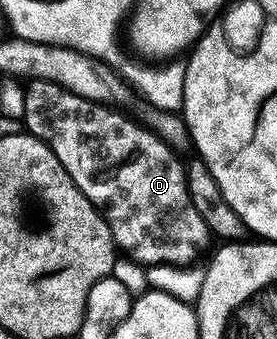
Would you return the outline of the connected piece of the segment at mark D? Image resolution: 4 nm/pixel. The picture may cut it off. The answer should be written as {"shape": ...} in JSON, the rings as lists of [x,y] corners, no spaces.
{"shape":[[[30,80],[24,85],[23,95],[23,128],[29,135],[39,138],[44,144],[53,151],[55,158],[59,158],[59,162],[63,162],[63,170],[67,170],[67,174],[71,174],[71,178],[75,182],[75,186],[84,196],[86,196],[98,212],[105,217],[107,226],[113,235],[113,243],[117,245],[122,253],[125,252],[133,260],[138,260],[141,266],[189,266],[194,263],[193,260],[211,241],[211,233],[207,222],[203,222],[203,218],[199,218],[199,210],[195,210],[195,206],[191,202],[191,194],[187,190],[187,182],[185,181],[184,163],[180,164],[178,153],[165,145],[154,132],[150,132],[144,123],[128,120],[124,116],[124,111],[118,110],[113,106],[106,106],[104,103],[88,100],[79,94],[75,94],[71,90],[67,90],[63,86],[59,86],[55,82],[47,82],[46,80]]]}

